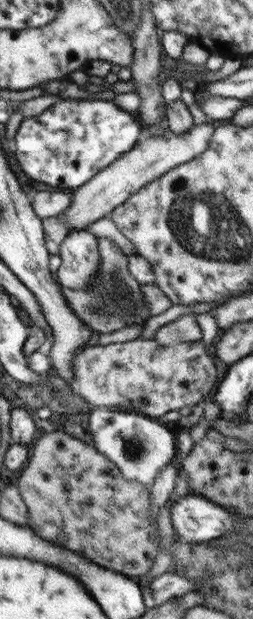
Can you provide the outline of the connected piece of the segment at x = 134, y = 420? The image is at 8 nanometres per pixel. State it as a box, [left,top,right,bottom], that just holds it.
[89,407,176,487]

